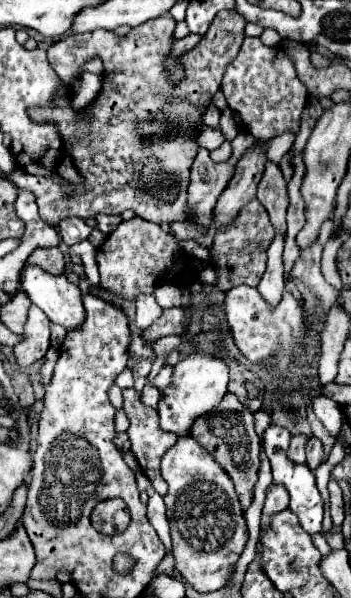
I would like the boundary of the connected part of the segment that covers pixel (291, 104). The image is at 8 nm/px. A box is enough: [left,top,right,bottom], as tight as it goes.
[221,38,307,138]

